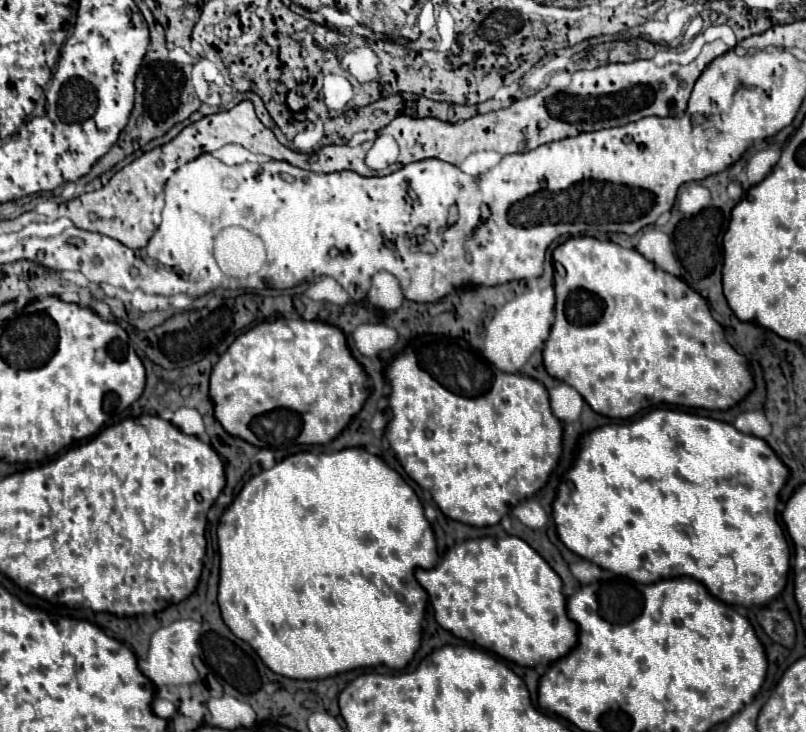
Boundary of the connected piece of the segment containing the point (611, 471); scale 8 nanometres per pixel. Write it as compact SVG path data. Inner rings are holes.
M656 408L648 412L646 416L626 422L626 424L608 424L602 428L592 430L586 434L580 442L580 452L574 462L574 466L566 472L564 482L558 488L558 496L554 500L554 522L558 528L560 540L578 556L626 578L650 584L666 578L678 578L678 576L690 576L706 586L706 590L716 596L718 600L726 604L744 604L744 606L756 606L756 604L768 604L772 598L776 598L788 580L788 568L790 568L790 550L784 538L784 532L780 528L776 518L776 506L778 506L778 494L784 488L786 480L790 476L790 470L786 464L778 458L778 454L766 444L766 440L758 436L750 436L744 432L738 432L728 422L718 422L714 418L704 418L696 414L686 414L680 410L670 408Z

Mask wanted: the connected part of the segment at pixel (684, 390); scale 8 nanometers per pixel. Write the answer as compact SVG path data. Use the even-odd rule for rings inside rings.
M570 238L568 242L564 242L562 246L558 246L552 254L554 258L554 288L556 288L556 320L552 324L550 336L546 340L544 346L544 366L548 370L550 376L570 384L572 388L576 388L582 398L590 404L590 408L602 416L608 418L630 418L634 416L638 410L656 406L656 404L676 404L676 406L690 406L690 408L706 408L706 410L728 410L726 406L726 374L722 374L722 370L726 370L726 332L724 328L714 320L714 316L710 314L708 302L694 292L686 282L682 282L680 278L658 270L652 262L648 262L640 252L636 250L626 250L614 242L602 242L596 238Z

